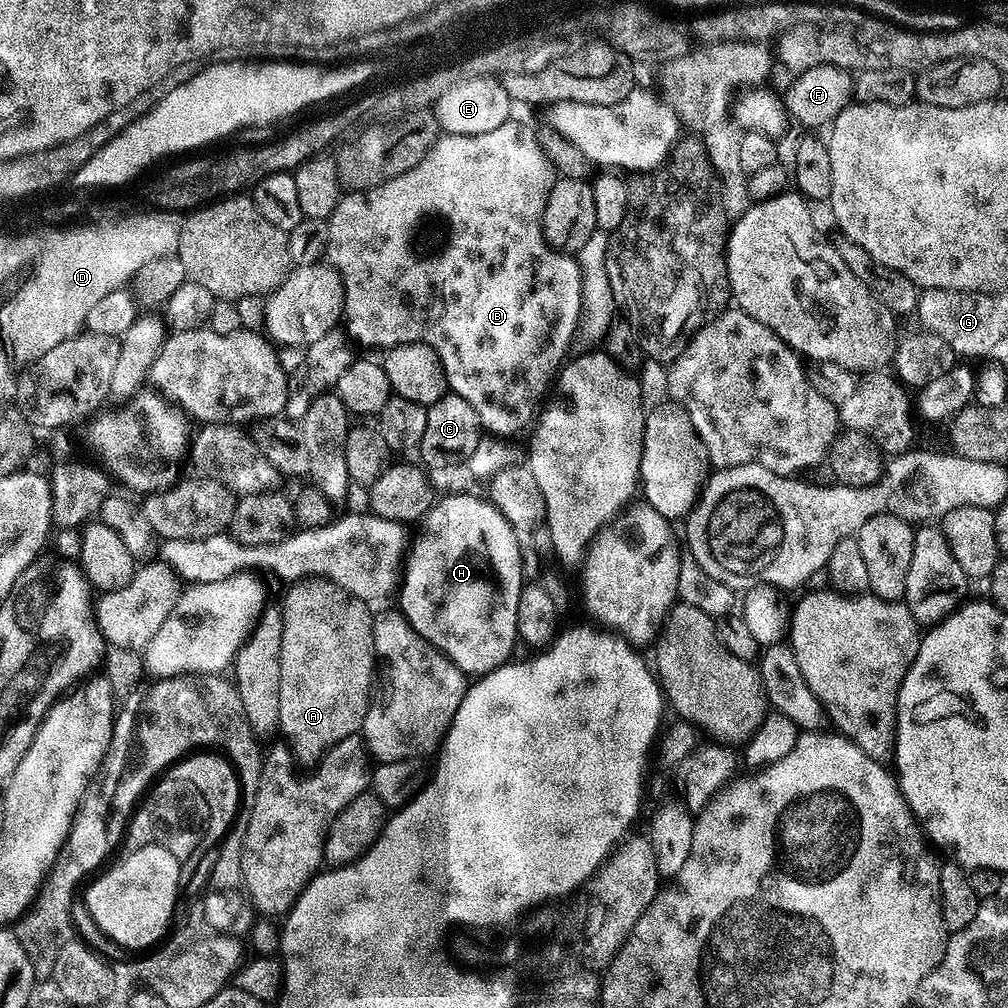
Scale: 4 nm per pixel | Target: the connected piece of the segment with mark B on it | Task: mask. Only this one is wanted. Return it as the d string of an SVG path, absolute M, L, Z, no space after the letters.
M509 118L502 126L486 130L486 134L441 135L426 154L426 158L422 158L422 162L414 166L414 170L406 170L406 174L398 174L398 178L390 178L373 188L352 190L341 195L334 214L327 219L326 260L342 278L342 320L345 325L348 323L347 335L352 335L364 348L380 348L379 350L397 348L399 344L430 346L442 362L447 387L466 398L470 406L474 406L474 414L478 414L481 429L496 438L516 436L524 427L527 429L533 423L542 401L549 395L556 377L560 375L561 367L569 355L568 347L580 328L584 310L584 278L580 272L579 259L553 246L544 234L544 211L554 183L553 166L538 142L536 128L516 119Z

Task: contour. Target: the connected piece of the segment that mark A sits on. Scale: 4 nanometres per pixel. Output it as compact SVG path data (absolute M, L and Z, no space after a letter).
M302 579L293 583L284 596L282 611L282 690L278 690L280 703L281 733L285 732L287 743L299 761L319 761L342 738L357 735L363 729L364 719L374 699L374 677L378 661L374 650L372 622L374 612L367 603L351 596L344 589L326 579Z

